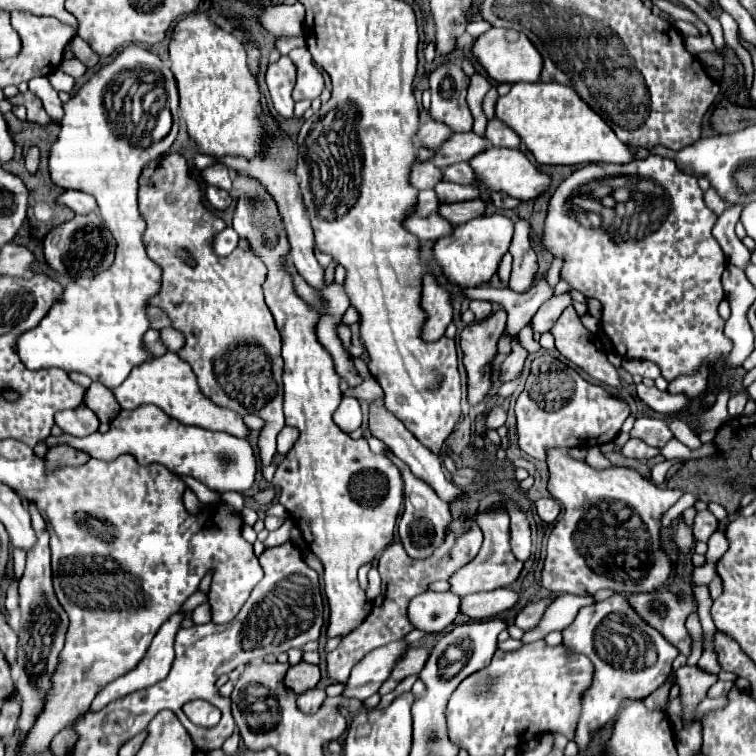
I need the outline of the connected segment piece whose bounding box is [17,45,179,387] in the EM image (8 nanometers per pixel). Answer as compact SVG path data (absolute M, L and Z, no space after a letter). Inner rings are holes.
M129 45L129 47L125 47L113 61L109 61L107 65L103 65L103 67L77 91L77 95L73 95L73 97L63 105L65 117L63 117L63 121L61 121L61 133L59 133L57 143L51 147L51 161L49 161L51 179L53 179L53 183L57 183L57 185L63 187L63 189L77 189L77 191L83 191L83 193L95 197L95 201L97 201L97 205L99 205L101 219L103 219L103 223L107 225L107 229L111 229L111 233L113 233L113 237L115 237L115 241L117 241L117 255L115 255L115 263L113 263L107 271L101 271L101 273L91 281L89 289L85 289L85 287L81 287L81 285L77 285L77 283L65 285L65 289L63 289L63 293L61 293L61 299L49 309L49 313L41 319L41 323L39 323L37 327L33 327L33 329L29 329L29 331L25 331L25 333L19 335L19 339L17 339L17 355L19 355L19 359L23 361L23 365L25 365L27 369L51 369L51 367L59 367L59 369L63 369L63 371L67 371L67 373L71 373L71 371L85 373L85 375L91 377L91 381L99 381L99 383L103 383L105 387L115 387L115 385L119 385L119 383L125 381L125 377L129 375L129 369L133 369L135 365L141 365L143 361L149 361L151 353L149 353L147 349L143 349L143 347L145 347L145 345L143 345L143 335L149 331L149 319L147 319L149 299L151 299L153 295L157 295L159 289L161 289L161 267L159 267L155 261L151 261L151 259L147 257L147 251L145 251L145 243L143 243L145 221L143 221L143 217L141 217L141 213L139 213L137 191L139 191L139 177L141 177L143 167L145 167L149 161L153 161L155 157L159 157L161 153L167 153L169 147L171 147L171 143L173 143L175 137L177 137L177 107L179 107L177 83L175 83L175 77L173 77L173 73L171 73L171 69L159 59L159 55L155 55L155 53L147 51L147 49L143 49L141 45ZM165 107L167 107L167 109L171 111L171 115L173 115L173 125L171 125L171 131L169 131L163 139L155 141L155 139L153 139L153 129L155 129L155 123L157 123L157 115L159 115L159 111L165 109Z

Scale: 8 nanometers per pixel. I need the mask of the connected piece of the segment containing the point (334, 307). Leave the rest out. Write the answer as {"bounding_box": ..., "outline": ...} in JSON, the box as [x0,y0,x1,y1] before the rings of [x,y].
{"bounding_box":[327,283,351,317],"outline":[[[331,283],[331,287],[327,287],[327,301],[331,301],[331,313],[335,313],[335,317],[343,317],[343,313],[351,305],[345,287],[339,283]]]}

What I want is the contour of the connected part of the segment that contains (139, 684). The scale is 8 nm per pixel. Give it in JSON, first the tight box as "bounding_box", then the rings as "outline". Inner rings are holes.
{"bounding_box":[89,613,187,711],"outline":[[[177,613],[177,615],[171,615],[171,619],[157,631],[157,635],[155,635],[155,639],[153,639],[153,645],[149,647],[149,653],[145,653],[145,657],[143,657],[143,661],[139,661],[139,665],[133,669],[133,671],[129,671],[129,673],[125,673],[123,677],[117,677],[113,683],[109,683],[109,685],[105,685],[99,693],[97,693],[97,697],[93,699],[93,703],[91,703],[91,707],[89,707],[89,711],[101,711],[105,705],[109,705],[111,701],[117,701],[117,699],[123,699],[127,693],[135,693],[135,691],[141,691],[141,689],[147,689],[147,687],[151,687],[151,685],[155,685],[157,681],[161,681],[161,679],[165,679],[167,675],[169,675],[169,671],[171,671],[171,665],[173,665],[173,659],[175,659],[175,655],[173,655],[173,641],[175,641],[175,635],[177,635],[177,631],[181,629],[181,623],[183,623],[183,619],[185,619],[187,615],[185,613]]]}

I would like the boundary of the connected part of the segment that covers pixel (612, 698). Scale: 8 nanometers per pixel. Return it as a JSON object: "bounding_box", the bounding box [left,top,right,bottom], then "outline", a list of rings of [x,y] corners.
{"bounding_box":[563,595,679,751],"outline":[[[613,595],[605,601],[583,607],[575,621],[563,629],[563,645],[575,653],[587,655],[595,665],[595,677],[591,689],[583,699],[583,717],[577,725],[575,743],[579,751],[587,751],[591,735],[599,731],[607,721],[613,721],[621,703],[627,699],[645,699],[657,687],[661,687],[669,673],[673,660],[679,654],[675,647],[629,605],[623,595]]]}

